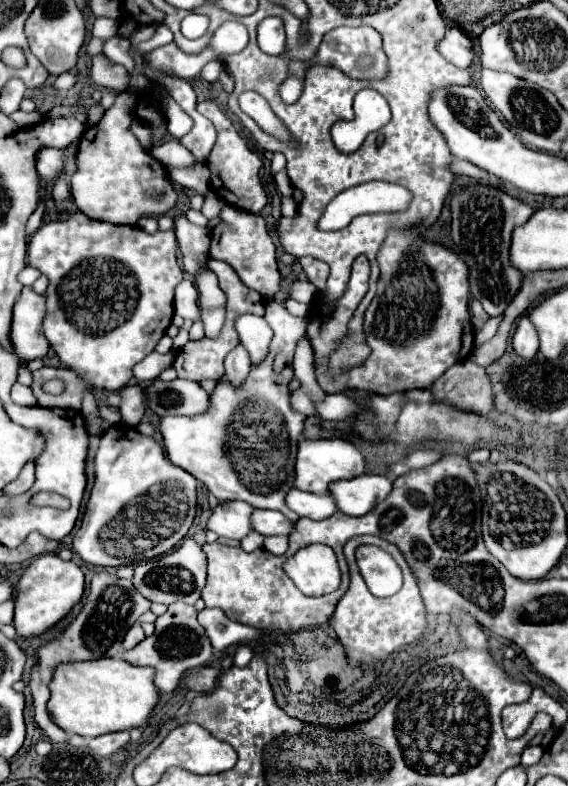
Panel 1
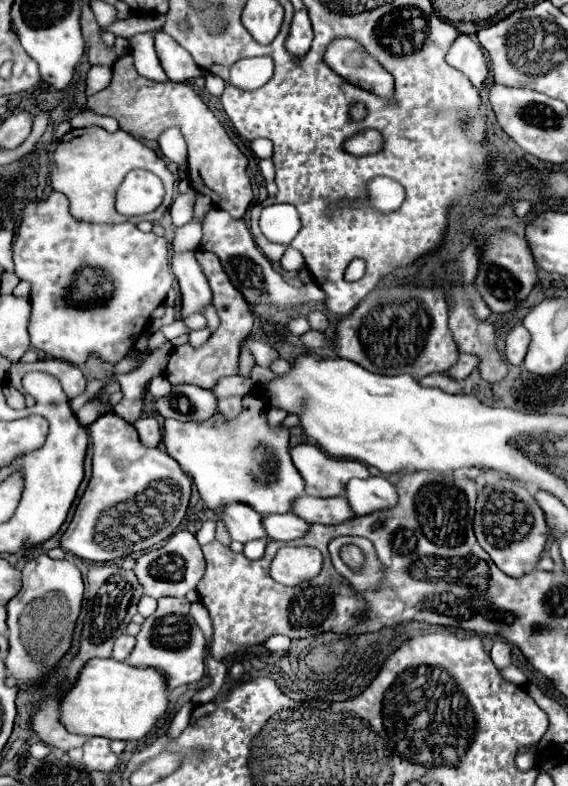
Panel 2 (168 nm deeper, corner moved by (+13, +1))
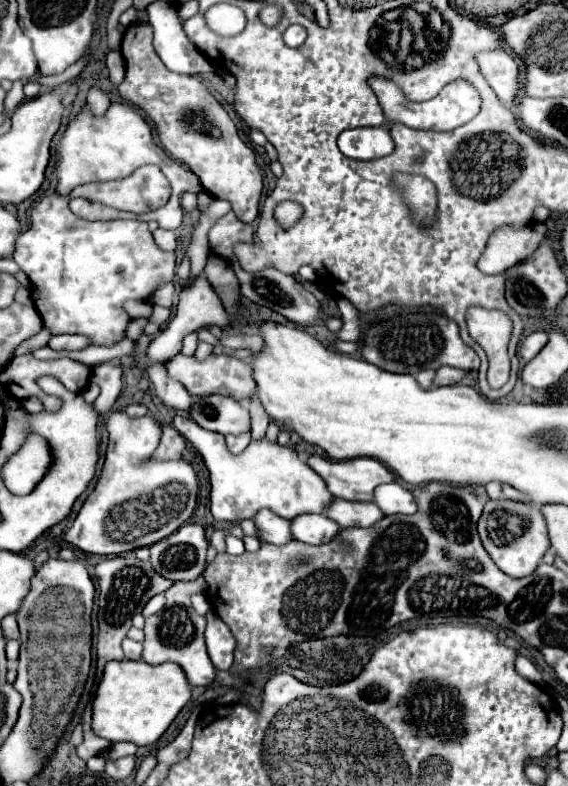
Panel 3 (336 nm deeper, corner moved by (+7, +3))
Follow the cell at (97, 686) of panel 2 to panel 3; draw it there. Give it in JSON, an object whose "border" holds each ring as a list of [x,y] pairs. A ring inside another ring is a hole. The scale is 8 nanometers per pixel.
{"border":[[[111,660],[105,664],[103,678],[93,698],[91,728],[97,736],[109,742],[149,746],[161,738],[189,698],[191,684],[187,682],[181,666],[169,662],[151,666],[143,660]]]}

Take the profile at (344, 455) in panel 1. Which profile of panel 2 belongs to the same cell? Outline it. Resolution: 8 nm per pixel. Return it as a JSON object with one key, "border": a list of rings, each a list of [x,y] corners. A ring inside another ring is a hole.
{"border":[[[313,444],[295,446],[291,458],[305,480],[305,494],[309,496],[343,496],[351,478],[371,476],[363,462],[331,458]]]}

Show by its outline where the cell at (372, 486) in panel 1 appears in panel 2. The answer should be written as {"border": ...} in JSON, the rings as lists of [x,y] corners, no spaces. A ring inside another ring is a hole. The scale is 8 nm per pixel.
{"border":[[[371,476],[367,480],[351,480],[347,484],[347,500],[357,516],[367,516],[381,508],[397,504],[395,486],[383,476]]]}

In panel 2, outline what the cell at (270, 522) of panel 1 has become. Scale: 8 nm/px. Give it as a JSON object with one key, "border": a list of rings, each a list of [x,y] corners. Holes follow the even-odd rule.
{"border":[[[293,512],[263,516],[263,526],[265,526],[269,538],[273,538],[273,540],[285,540],[285,542],[305,536],[309,532],[309,528],[311,528],[309,522],[301,520]]]}

